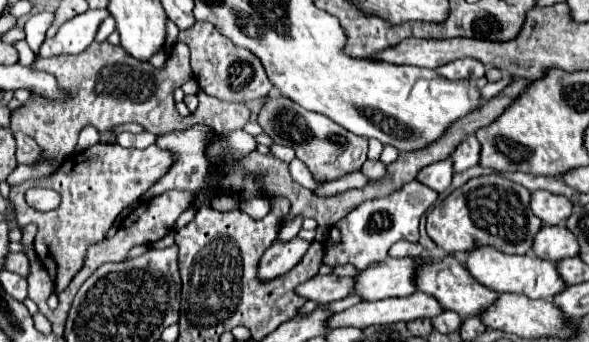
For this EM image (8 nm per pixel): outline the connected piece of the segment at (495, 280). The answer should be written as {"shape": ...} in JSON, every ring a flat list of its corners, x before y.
{"shape":[[478,248,474,252,468,252,466,268,474,278,478,278,478,282,482,282,484,286,496,292,510,292,510,294,522,294,528,298,552,300,558,292,566,288,566,282,560,278,556,264,550,260,542,260,534,254,506,256,496,252,494,248]]}

